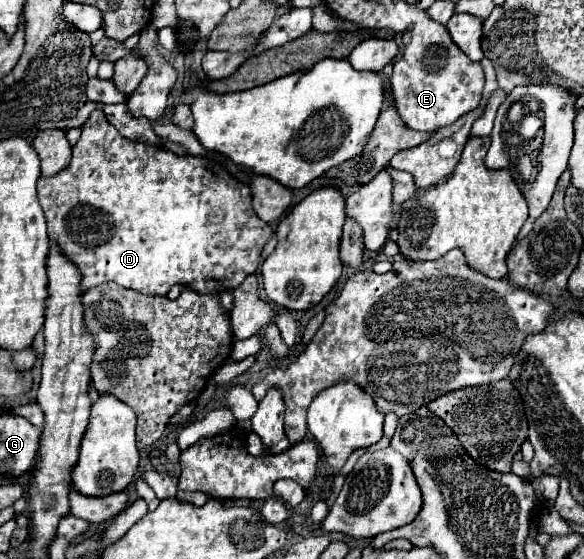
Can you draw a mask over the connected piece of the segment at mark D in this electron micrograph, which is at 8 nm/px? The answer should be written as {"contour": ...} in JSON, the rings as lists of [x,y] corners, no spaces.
{"contour":[[[100,107],[92,111],[88,121],[82,125],[82,135],[78,143],[72,147],[72,159],[66,169],[56,173],[54,177],[40,177],[38,179],[38,199],[44,209],[46,221],[48,221],[48,237],[50,241],[60,249],[60,253],[70,259],[80,275],[80,291],[88,291],[96,285],[114,281],[122,287],[140,291],[140,293],[150,293],[150,295],[166,295],[172,285],[186,285],[198,293],[222,293],[228,289],[238,287],[246,275],[254,273],[258,269],[258,257],[262,247],[268,243],[268,239],[274,235],[274,229],[264,223],[252,209],[252,193],[250,187],[242,181],[238,181],[234,175],[230,175],[224,165],[216,159],[206,159],[206,157],[192,157],[192,155],[174,155],[172,151],[166,151],[162,147],[150,147],[134,141],[126,141],[108,121],[106,115],[102,113]]]}

